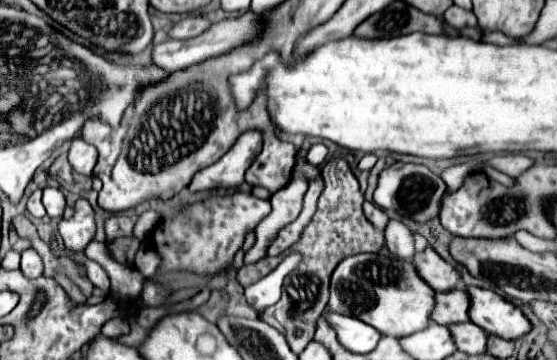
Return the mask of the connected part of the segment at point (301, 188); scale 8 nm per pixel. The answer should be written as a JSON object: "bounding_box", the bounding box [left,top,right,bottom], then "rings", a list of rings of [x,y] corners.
{"bounding_box":[245,178,307,264],"rings":[[[293,178],[285,188],[275,192],[271,196],[271,214],[261,220],[261,224],[255,228],[257,242],[255,246],[245,254],[245,264],[253,264],[267,256],[267,248],[277,238],[279,230],[283,230],[287,224],[291,224],[301,208],[303,208],[303,196],[307,192],[307,182],[303,178]]]}

